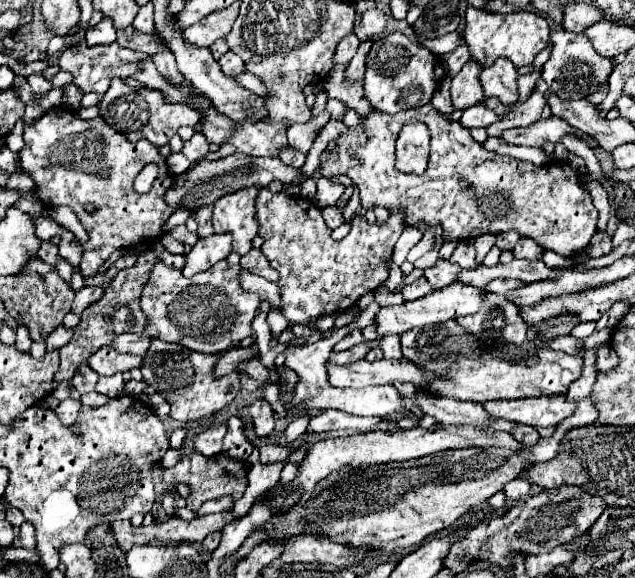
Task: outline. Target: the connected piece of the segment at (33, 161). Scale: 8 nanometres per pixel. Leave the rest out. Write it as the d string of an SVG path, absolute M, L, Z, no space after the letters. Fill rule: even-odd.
M59 105L33 125L27 125L23 141L25 147L19 151L19 165L21 171L35 181L37 197L49 209L61 205L71 207L89 233L89 241L83 245L83 261L79 265L79 271L85 277L95 275L115 249L131 247L141 239L157 239L161 235L161 225L175 211L175 207L169 207L163 201L163 193L171 187L173 175L159 149L145 139L129 143L101 117L83 121L73 111ZM147 163L159 165L159 177L151 191L141 195L133 189L133 179ZM85 203L93 203L95 211L89 213Z

